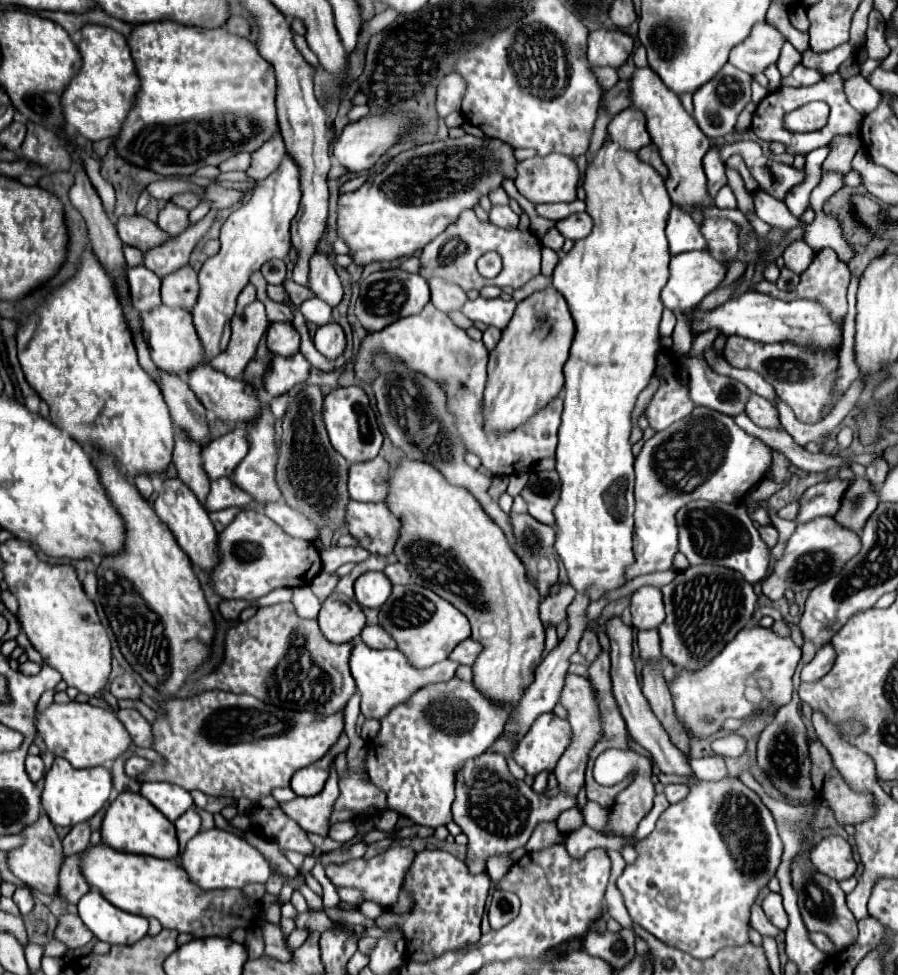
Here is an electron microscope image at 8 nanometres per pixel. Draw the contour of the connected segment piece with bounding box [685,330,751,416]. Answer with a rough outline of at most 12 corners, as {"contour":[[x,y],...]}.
{"contour":[[717,330],[693,338],[685,354],[695,404],[737,416],[751,390],[715,374],[703,352]]}

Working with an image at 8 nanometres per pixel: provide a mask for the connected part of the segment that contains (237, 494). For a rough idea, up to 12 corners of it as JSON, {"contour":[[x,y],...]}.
{"contour":[[231,478],[211,482],[205,508],[217,512],[247,506],[251,496]]}

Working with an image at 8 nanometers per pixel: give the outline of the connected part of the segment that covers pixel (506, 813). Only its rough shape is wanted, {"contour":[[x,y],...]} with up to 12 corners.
{"contour":[[487,750],[455,774],[467,868],[525,846],[577,806],[537,794]]}

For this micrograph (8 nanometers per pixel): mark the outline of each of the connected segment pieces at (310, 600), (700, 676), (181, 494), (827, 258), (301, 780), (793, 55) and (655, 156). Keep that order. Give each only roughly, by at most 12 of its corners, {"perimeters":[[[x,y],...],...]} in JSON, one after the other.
{"perimeters":[[[309,586],[295,588],[293,600],[301,618],[317,618],[321,600]],[[747,626],[669,688],[693,736],[791,702],[801,648]],[[165,480],[155,512],[191,562],[215,568],[217,530],[195,494]],[[831,248],[815,254],[795,290],[751,286],[779,300],[823,304],[839,324],[847,314],[849,268]],[[349,738],[339,742],[315,764],[291,778],[297,796],[315,796],[329,778],[329,764],[345,752]],[[789,42],[783,44],[776,63],[781,76],[801,63],[801,53]],[[655,144],[643,146],[639,158],[661,174],[667,168],[657,152]]]}

